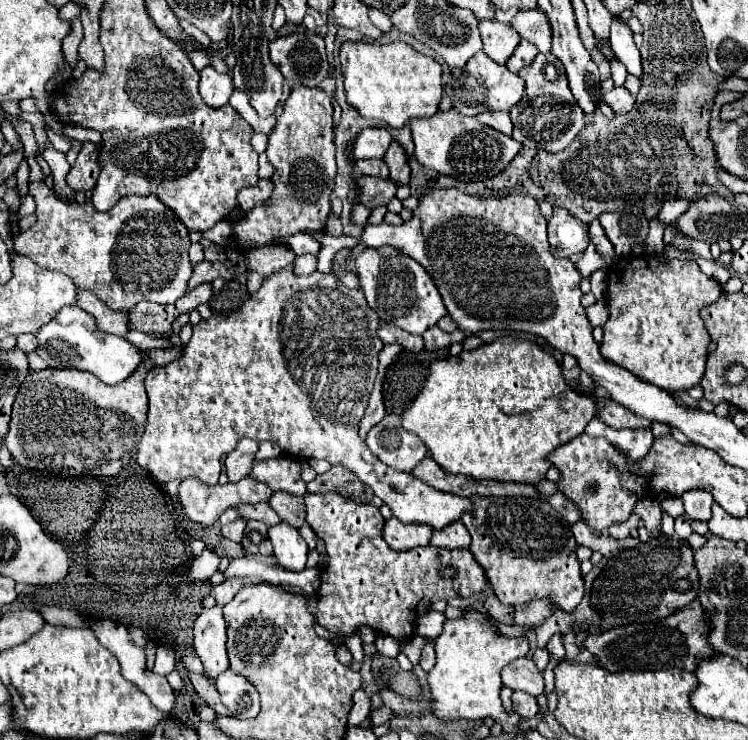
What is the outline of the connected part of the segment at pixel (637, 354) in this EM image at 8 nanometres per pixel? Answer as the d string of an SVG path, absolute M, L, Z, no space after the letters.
M640 255L640 257L620 257L606 271L606 303L610 309L610 319L602 325L604 339L600 343L600 353L634 373L636 377L650 381L666 391L686 391L700 383L710 335L700 319L700 309L714 303L722 295L722 285L712 277L702 275L694 261L668 261L662 263L658 255Z

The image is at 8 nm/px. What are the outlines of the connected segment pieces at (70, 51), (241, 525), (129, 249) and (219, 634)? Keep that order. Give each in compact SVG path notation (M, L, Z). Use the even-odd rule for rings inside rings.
M76 17L74 21L72 21L72 35L68 35L66 39L64 39L64 57L66 57L66 61L68 61L68 65L74 69L76 67L76 63L78 63L78 45L80 45L80 41L82 41L82 23L80 23L80 19Z
M240 517L240 519L236 519L236 521L228 523L228 525L222 525L222 535L224 535L226 539L232 539L232 541L242 541L246 523L248 523L248 519Z
M42 181L30 183L30 195L32 195L34 201L36 201L36 217L38 217L38 221L36 221L28 231L24 231L24 233L20 233L20 235L16 237L14 249L16 249L18 253L26 255L28 259L32 259L34 263L38 263L42 269L52 269L52 271L62 271L62 273L66 273L68 277L72 277L72 281L76 283L76 287L86 289L86 291L98 295L98 299L102 299L106 305L112 305L112 309L132 309L132 307L138 305L140 301L154 301L154 303L166 305L166 303L174 303L176 299L180 299L180 297L184 297L184 295L188 293L188 281L190 281L190 277L192 277L192 263L190 263L190 257L188 257L188 249L190 249L190 245L192 245L192 241L190 241L190 231L188 231L188 227L178 219L178 215L176 215L170 207L166 207L154 193L152 193L152 195L146 195L146 197L138 197L138 195L122 197L122 199L120 199L110 211L106 211L106 213L96 211L96 207L94 207L90 201L86 201L82 207L80 207L80 203L76 203L76 201L62 201L62 199L60 199L52 189L48 189Z
M216 605L210 609L202 609L194 623L194 649L210 677L216 677L230 667L226 639L228 637L222 607Z

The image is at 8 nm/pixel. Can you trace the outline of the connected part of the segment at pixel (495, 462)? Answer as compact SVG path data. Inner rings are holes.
M502 337L502 339L494 339L492 343L484 343L482 347L474 349L474 351L462 351L458 357L448 357L448 359L438 359L430 363L430 373L426 377L426 389L418 389L418 393L412 395L410 403L406 405L404 413L402 413L402 425L408 431L414 431L424 445L430 449L434 461L448 473L462 473L474 479L494 479L494 481L516 481L516 483L540 483L546 479L546 471L552 467L552 463L548 461L548 455L568 443L570 439L578 437L584 433L584 427L590 419L596 417L596 399L582 395L580 391L572 389L564 375L562 375L562 365L556 361L556 357L552 353L548 353L546 349L542 349L538 343L534 341L524 341L524 339L514 339L514 337Z

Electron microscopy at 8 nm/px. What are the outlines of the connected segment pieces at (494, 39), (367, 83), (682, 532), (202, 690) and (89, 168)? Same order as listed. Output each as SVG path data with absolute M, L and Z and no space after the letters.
M494 19L480 21L478 27L484 41L484 53L498 63L506 63L506 59L514 53L514 49L522 41L522 37L518 37L512 25L504 25Z
M344 41L340 47L346 97L366 119L386 121L390 127L404 127L410 119L432 117L442 99L442 65L414 51L408 43L364 43Z
M686 515L676 517L676 535L682 537L682 539L688 539L690 533L692 533L692 529L690 529L690 517L686 517Z
M190 673L190 679L192 679L192 685L194 685L196 693L216 711L218 717L232 717L232 713L226 711L226 707L222 705L218 689L216 689L210 681L206 681L204 677L200 677L200 675L196 675L196 673Z
M90 141L82 143L78 159L66 177L66 181L72 189L88 191L96 185L96 179L100 175L100 165L98 165L100 151L102 151L102 145L94 145Z

